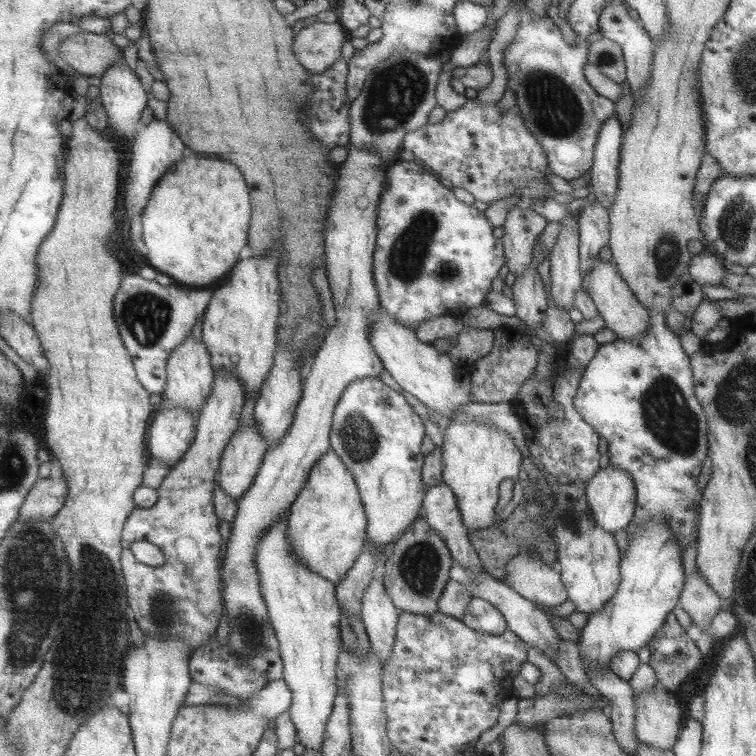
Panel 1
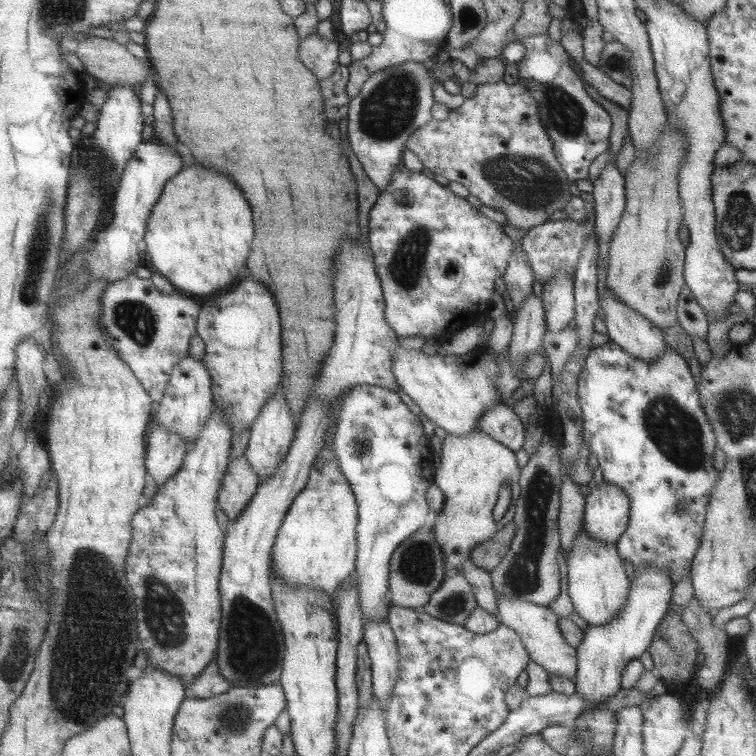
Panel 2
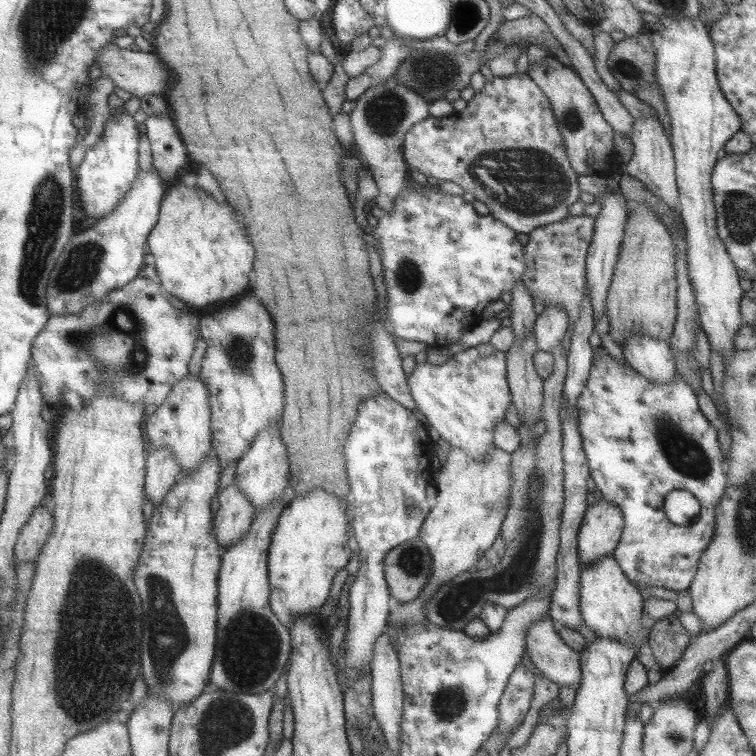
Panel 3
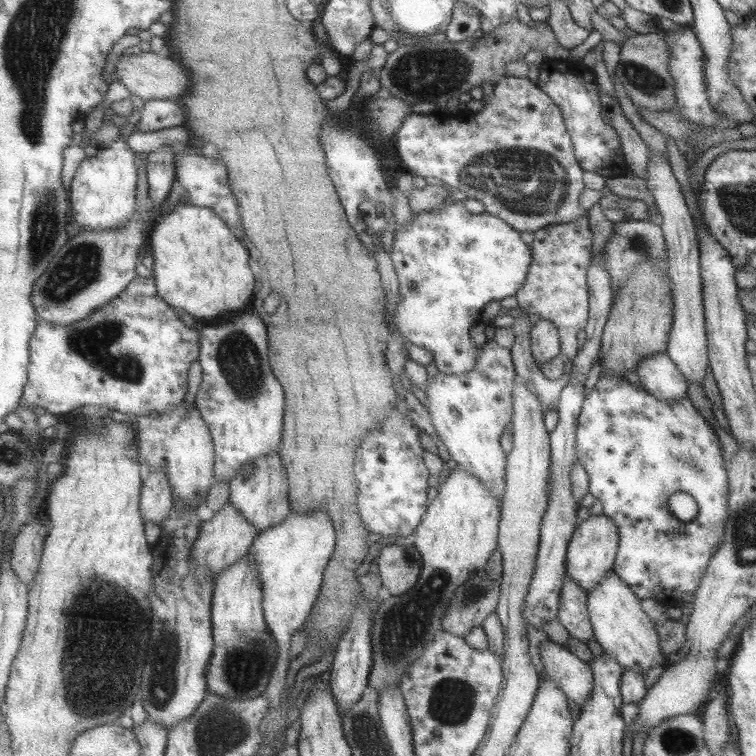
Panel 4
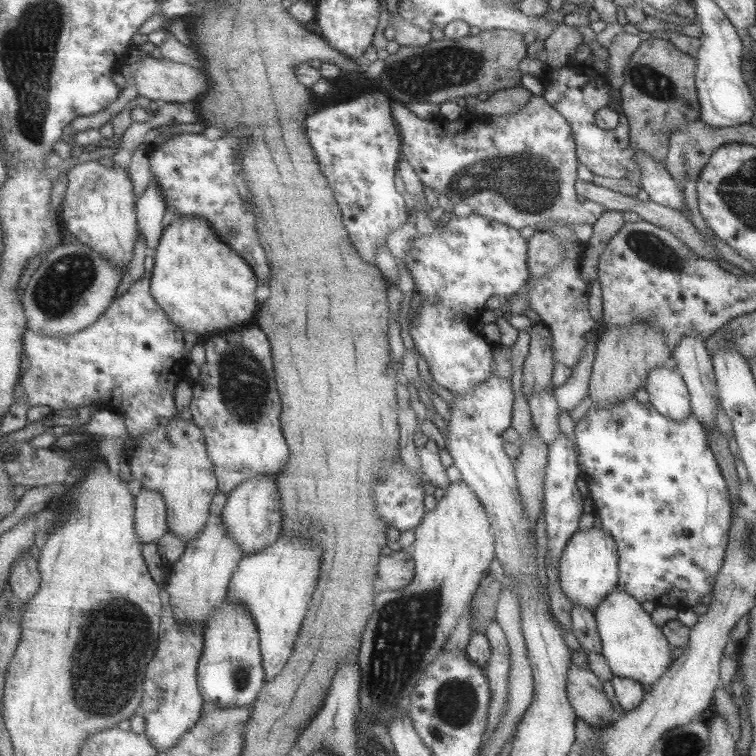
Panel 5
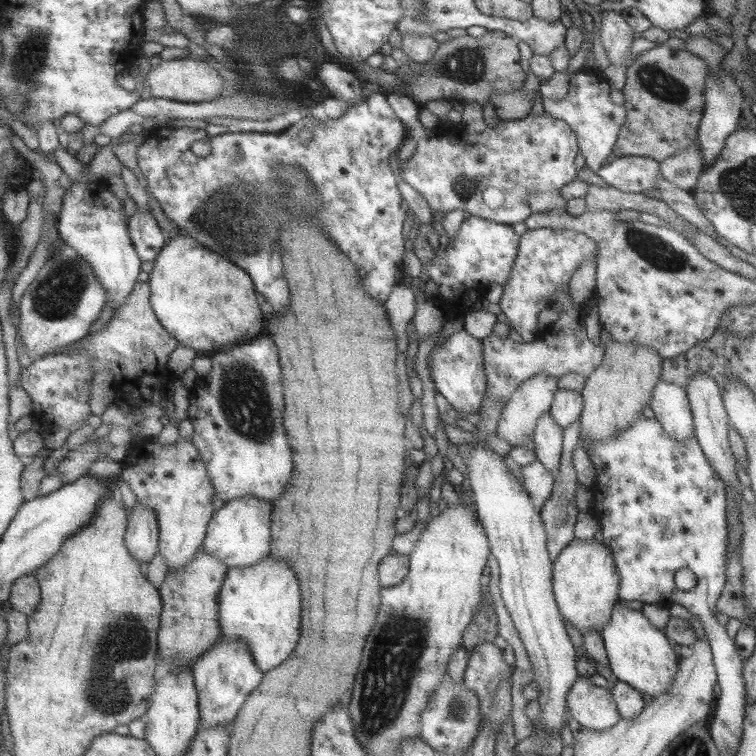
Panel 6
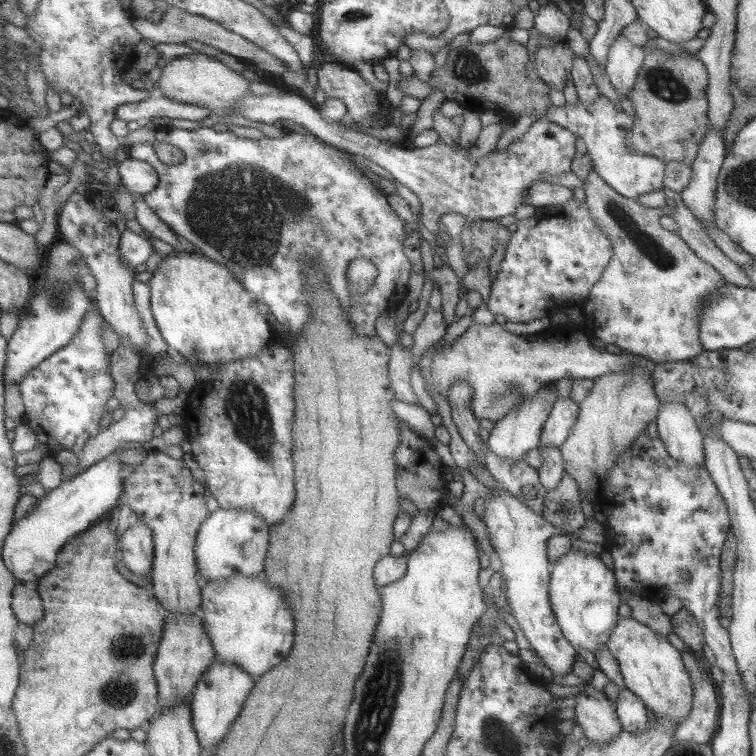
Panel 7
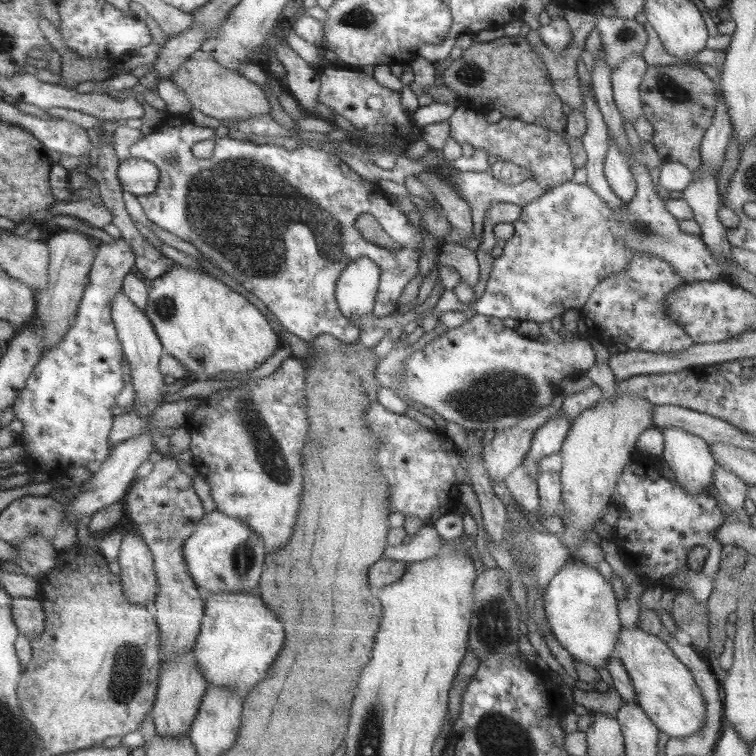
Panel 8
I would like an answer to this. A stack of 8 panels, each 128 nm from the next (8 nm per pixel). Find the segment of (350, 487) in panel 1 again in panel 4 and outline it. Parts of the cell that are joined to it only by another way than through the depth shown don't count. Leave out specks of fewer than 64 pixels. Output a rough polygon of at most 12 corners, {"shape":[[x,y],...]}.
{"shape":[[322,510],[292,512],[248,550],[278,642],[265,692],[278,710],[291,640],[337,546]]}

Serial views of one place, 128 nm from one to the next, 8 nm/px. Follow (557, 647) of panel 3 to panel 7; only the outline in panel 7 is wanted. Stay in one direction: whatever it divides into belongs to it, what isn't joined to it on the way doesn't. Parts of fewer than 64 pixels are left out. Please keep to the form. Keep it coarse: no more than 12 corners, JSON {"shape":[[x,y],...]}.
{"shape":[[583,685],[574,697],[575,724],[599,744],[622,731],[616,709]]}

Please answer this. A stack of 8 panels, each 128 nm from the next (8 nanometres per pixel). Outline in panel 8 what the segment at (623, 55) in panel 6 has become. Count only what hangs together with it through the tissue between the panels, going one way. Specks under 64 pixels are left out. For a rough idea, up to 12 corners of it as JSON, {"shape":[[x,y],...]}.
{"shape":[[641,55],[612,68],[612,100],[625,122],[642,116]]}

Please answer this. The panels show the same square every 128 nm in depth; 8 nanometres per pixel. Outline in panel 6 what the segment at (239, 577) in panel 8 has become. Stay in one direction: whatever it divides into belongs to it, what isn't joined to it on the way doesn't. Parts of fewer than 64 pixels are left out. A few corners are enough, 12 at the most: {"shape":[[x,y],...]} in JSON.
{"shape":[[256,496],[214,514],[204,552],[231,568],[270,558],[274,505]]}

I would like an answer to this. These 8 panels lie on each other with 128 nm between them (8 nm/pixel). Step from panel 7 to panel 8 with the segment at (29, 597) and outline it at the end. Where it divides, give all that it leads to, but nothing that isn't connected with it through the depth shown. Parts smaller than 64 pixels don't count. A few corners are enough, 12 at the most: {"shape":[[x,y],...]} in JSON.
{"shape":[[17,597],[15,624],[30,642],[47,619],[43,601]]}

